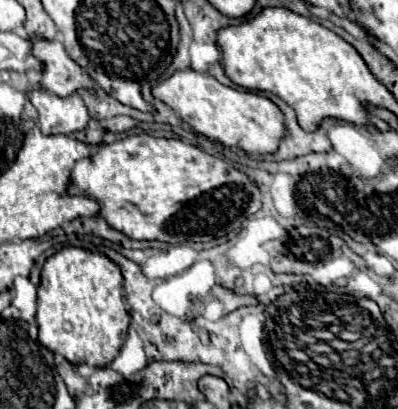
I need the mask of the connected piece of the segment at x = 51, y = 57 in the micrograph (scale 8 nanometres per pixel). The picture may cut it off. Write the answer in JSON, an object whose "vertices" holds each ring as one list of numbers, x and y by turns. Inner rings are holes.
{"vertices":[[30,38,34,42,34,56,44,62,44,72,42,72,42,86,58,96,70,96,76,90,90,90,96,92,98,84,90,80,82,72,82,68,66,54,62,42,48,42,40,38]]}

